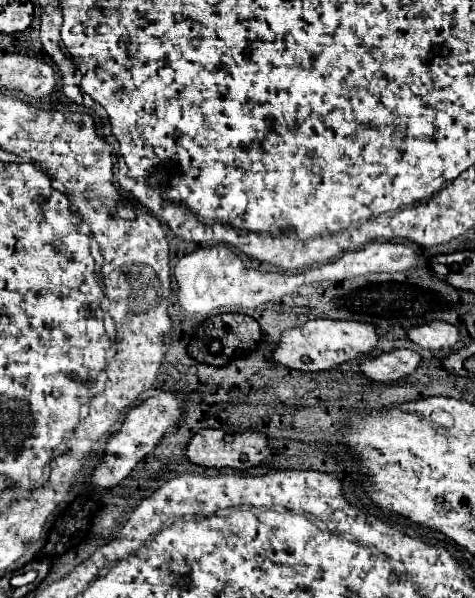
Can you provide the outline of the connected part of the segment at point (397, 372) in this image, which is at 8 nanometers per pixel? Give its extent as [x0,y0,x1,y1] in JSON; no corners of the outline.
[361,349,421,383]

